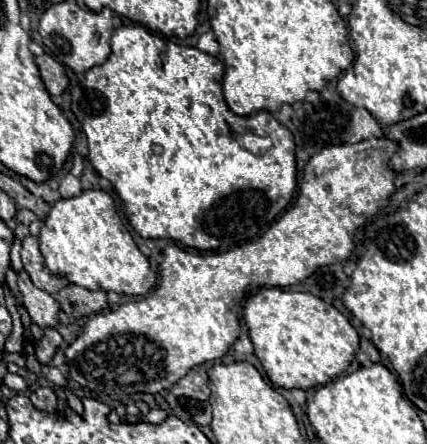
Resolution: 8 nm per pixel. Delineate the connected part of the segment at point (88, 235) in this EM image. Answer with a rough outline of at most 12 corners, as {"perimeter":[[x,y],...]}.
{"perimeter":[[113,198],[51,204],[39,232],[49,272],[125,296],[155,286]]}

